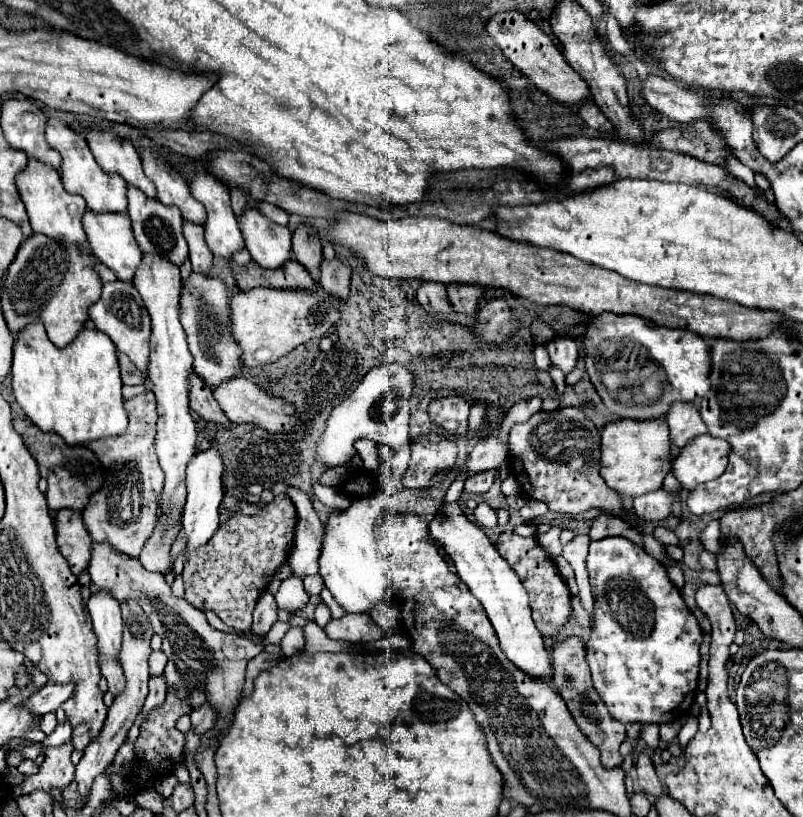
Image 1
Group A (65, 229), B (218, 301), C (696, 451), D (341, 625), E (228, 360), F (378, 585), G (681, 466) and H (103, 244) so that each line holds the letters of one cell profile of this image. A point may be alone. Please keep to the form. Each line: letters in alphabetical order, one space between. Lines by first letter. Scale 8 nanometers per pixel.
A
B E
C G
D
F
H

